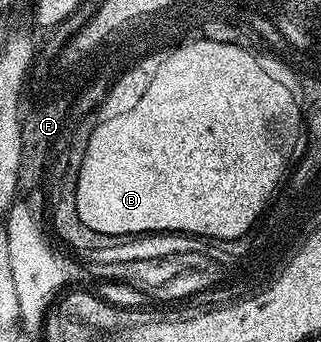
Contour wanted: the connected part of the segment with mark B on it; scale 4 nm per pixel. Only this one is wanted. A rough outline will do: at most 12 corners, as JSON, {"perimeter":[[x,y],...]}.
{"perimeter":[[248,54],[168,55],[97,122],[92,231],[251,232],[304,109]]}

